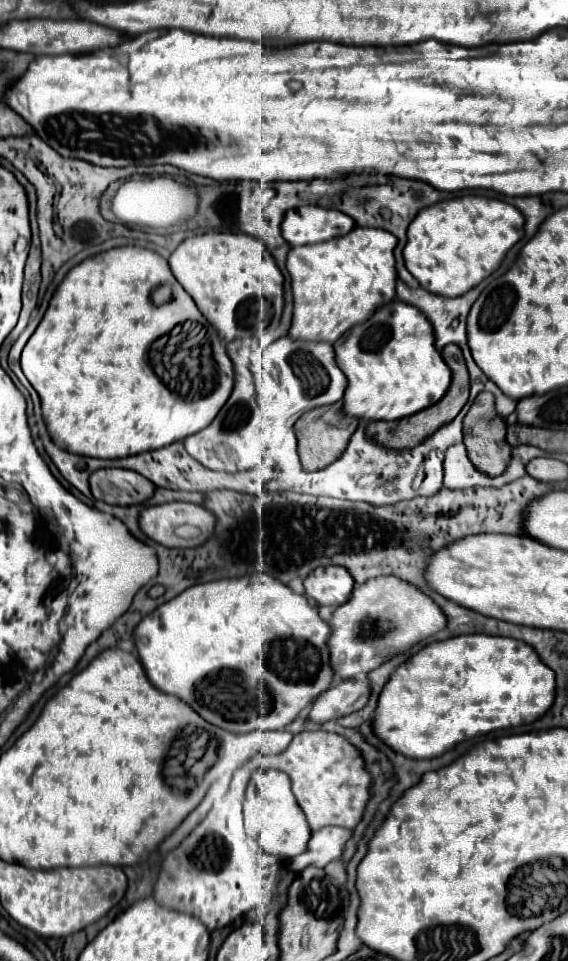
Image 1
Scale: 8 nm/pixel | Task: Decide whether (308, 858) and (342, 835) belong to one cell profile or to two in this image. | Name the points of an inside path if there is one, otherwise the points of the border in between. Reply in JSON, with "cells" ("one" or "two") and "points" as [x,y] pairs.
{"cells":"one","points":[[313,856]]}

